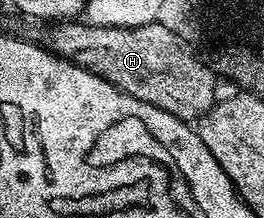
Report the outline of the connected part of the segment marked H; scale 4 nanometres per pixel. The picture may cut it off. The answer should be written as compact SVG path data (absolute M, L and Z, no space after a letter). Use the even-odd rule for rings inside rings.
M60 22L48 32L46 47L61 60L71 60L79 68L93 72L126 94L158 106L185 122L199 121L212 109L211 76L200 70L192 53L171 32L162 28L136 31L109 31L105 25L89 22Z

